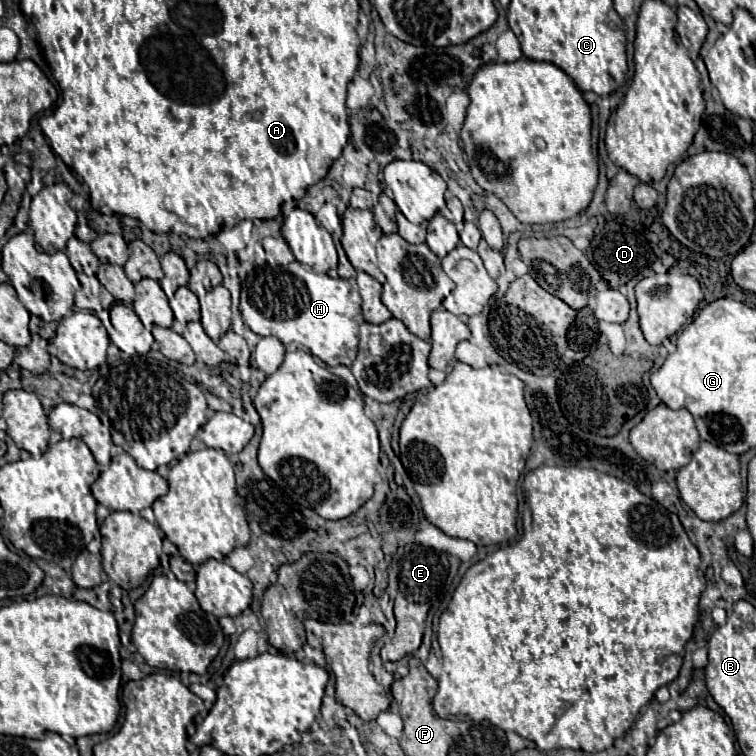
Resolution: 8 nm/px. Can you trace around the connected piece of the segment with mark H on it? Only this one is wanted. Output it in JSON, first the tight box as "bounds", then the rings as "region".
{"bounds":[240,261,364,367],"region":[[[298,261],[286,267],[256,267],[242,283],[240,311],[256,335],[274,335],[284,345],[304,345],[328,367],[350,367],[358,353],[358,327],[364,323],[358,289],[348,279],[320,275]]]}

